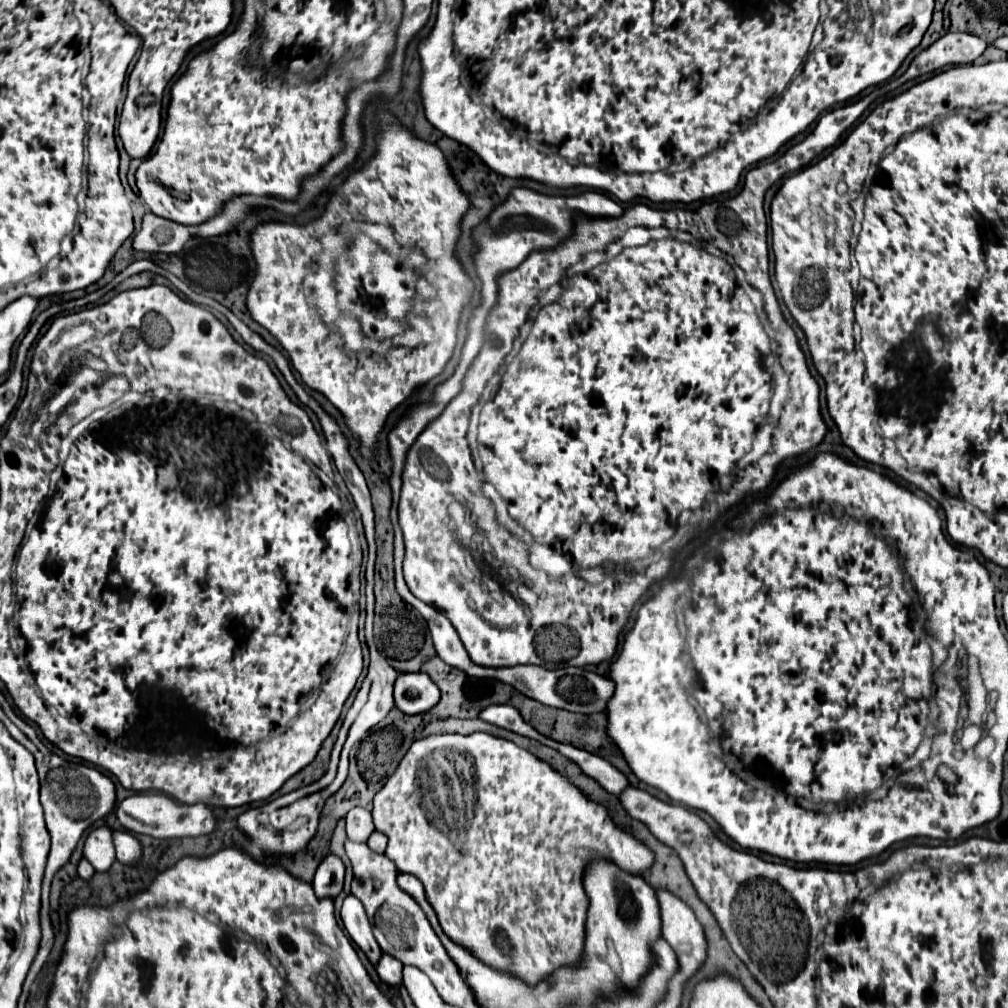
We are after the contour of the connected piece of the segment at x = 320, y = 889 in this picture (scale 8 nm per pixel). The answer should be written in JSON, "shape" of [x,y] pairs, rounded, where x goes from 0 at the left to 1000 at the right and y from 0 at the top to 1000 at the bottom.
{"shape":[[[325,846],[319,852],[319,856],[315,858],[312,874],[310,874],[313,890],[329,890],[331,892],[339,884],[341,866],[343,866],[343,860],[341,860],[339,852]]]}

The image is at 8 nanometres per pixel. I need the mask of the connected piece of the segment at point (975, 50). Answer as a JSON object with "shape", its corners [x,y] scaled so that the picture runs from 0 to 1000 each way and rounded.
{"shape":[[[938,33],[905,59],[905,64],[897,72],[897,82],[907,76],[925,72],[937,64],[964,63],[968,57],[972,57],[976,53],[978,47],[980,47],[980,43],[968,35]]]}

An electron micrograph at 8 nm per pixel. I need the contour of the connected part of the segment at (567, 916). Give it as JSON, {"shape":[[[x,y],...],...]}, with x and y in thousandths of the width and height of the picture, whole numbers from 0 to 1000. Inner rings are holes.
{"shape":[[[440,727],[411,735],[391,769],[373,787],[369,803],[373,822],[385,828],[387,838],[383,840],[383,848],[399,866],[409,866],[419,874],[423,890],[433,904],[440,926],[444,926],[450,936],[464,939],[464,943],[468,943],[480,955],[498,963],[508,963],[522,975],[534,975],[552,959],[562,955],[575,955],[583,900],[583,890],[577,882],[577,864],[583,852],[607,852],[615,862],[629,868],[637,868],[637,864],[647,860],[649,848],[643,844],[643,840],[639,840],[639,836],[627,828],[615,824],[609,816],[603,818],[601,807],[603,805],[599,805],[599,801],[593,797],[579,793],[579,789],[575,789],[575,785],[571,785],[571,781],[567,781],[560,769],[548,765],[544,757],[532,753],[526,745],[510,739],[508,735],[500,735],[484,727],[468,727],[462,731]],[[433,743],[452,743],[466,747],[472,757],[472,809],[458,844],[448,840],[448,836],[444,836],[444,832],[440,832],[440,828],[437,828],[437,824],[433,824],[433,820],[421,813],[421,805],[417,801],[417,785],[413,785],[415,757],[421,749]]]}

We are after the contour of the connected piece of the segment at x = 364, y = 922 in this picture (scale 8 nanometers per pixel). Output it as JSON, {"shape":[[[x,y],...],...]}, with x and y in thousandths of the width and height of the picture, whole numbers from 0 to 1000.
{"shape":[[[345,888],[339,896],[339,904],[337,904],[337,910],[339,910],[339,916],[345,924],[345,928],[351,932],[351,936],[363,945],[363,949],[367,951],[369,957],[375,955],[379,943],[369,928],[369,918],[361,906],[361,900],[359,896],[351,890],[351,888]]]}

